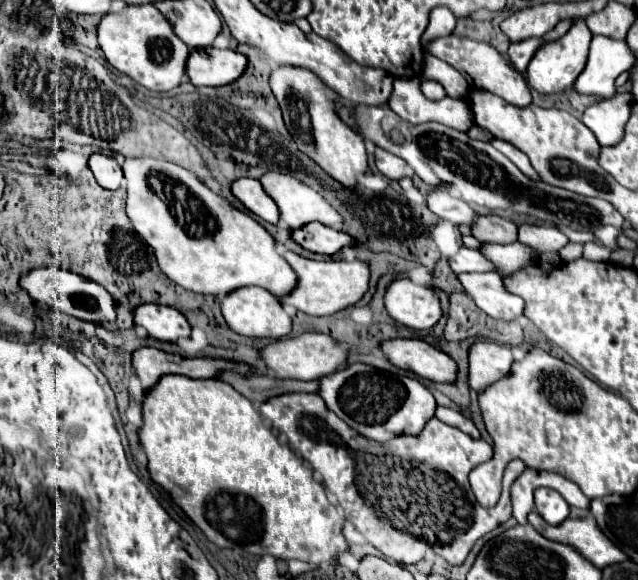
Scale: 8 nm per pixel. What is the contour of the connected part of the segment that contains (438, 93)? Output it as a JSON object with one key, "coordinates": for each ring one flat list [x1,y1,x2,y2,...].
{"coordinates":[[422,81,420,89,429,100,443,100,445,98,445,90,443,90,443,86,439,86,439,82]]}

